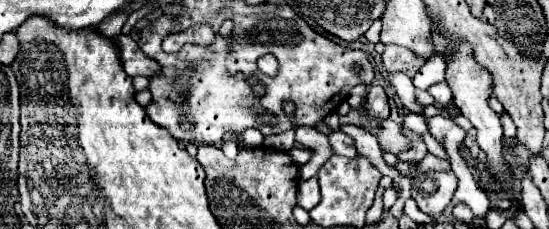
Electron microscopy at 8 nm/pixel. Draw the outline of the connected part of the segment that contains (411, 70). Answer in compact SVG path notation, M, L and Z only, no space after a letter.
M386 45L382 53L382 63L386 71L402 71L408 77L414 77L416 71L424 65L424 59L414 55L412 51L398 47L398 45Z

